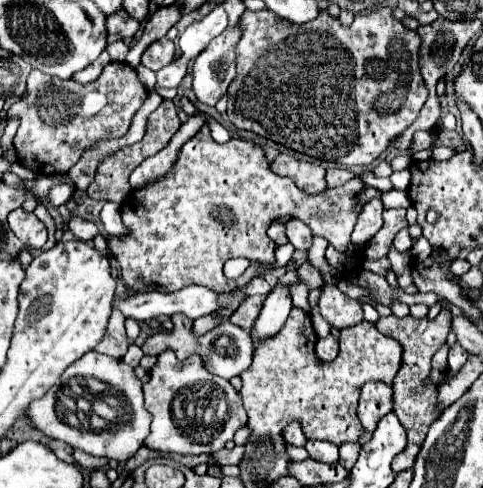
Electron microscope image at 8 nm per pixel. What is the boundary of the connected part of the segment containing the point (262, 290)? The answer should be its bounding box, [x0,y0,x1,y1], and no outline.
[244,276,272,296]

